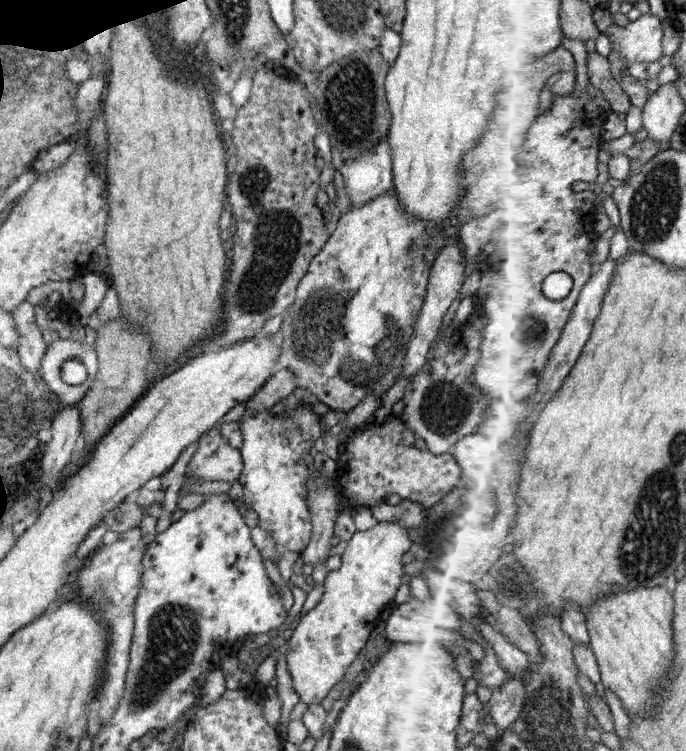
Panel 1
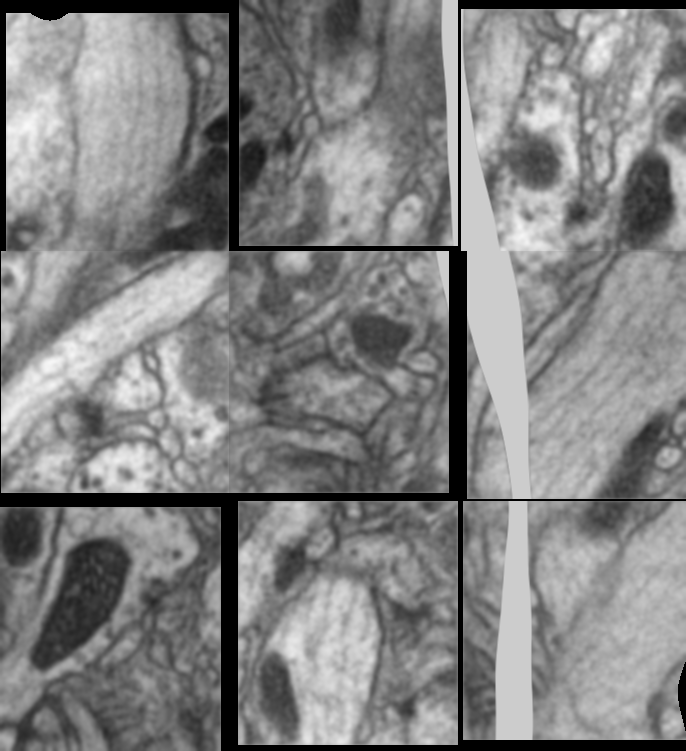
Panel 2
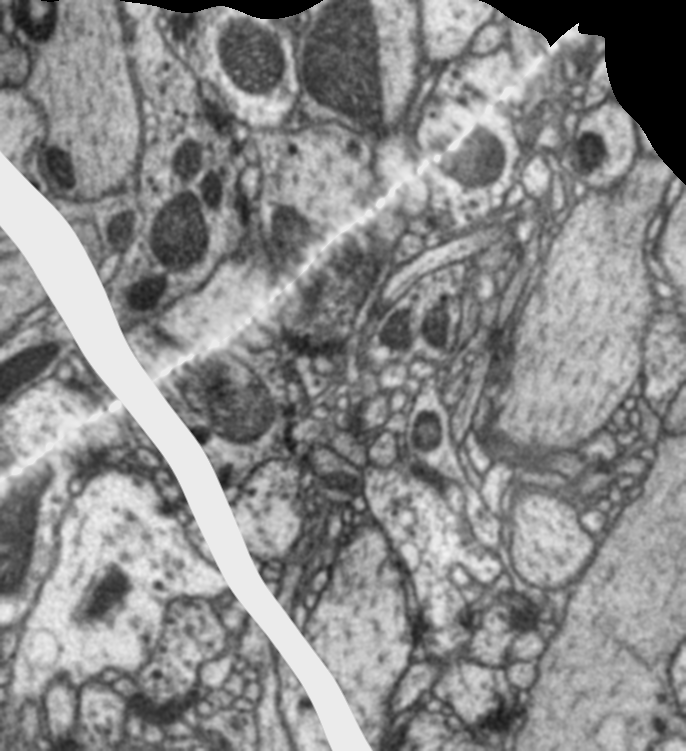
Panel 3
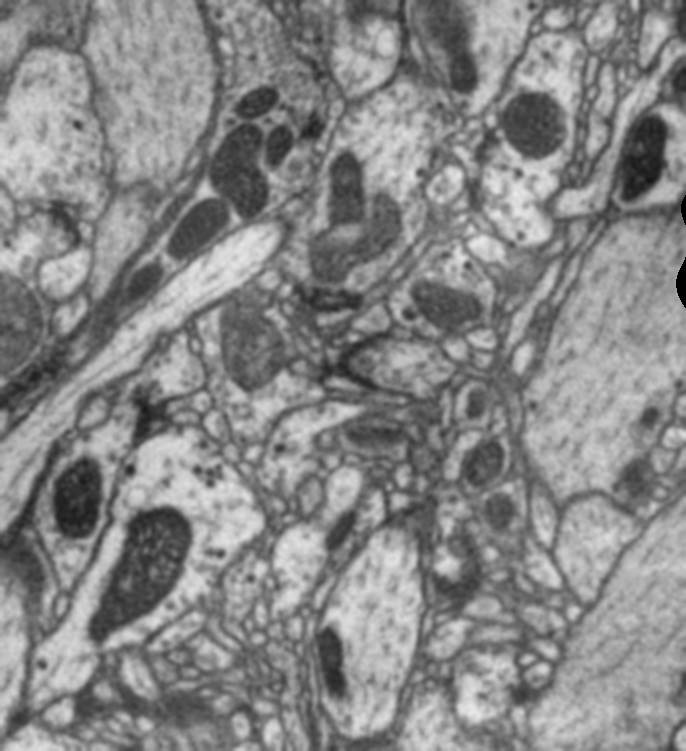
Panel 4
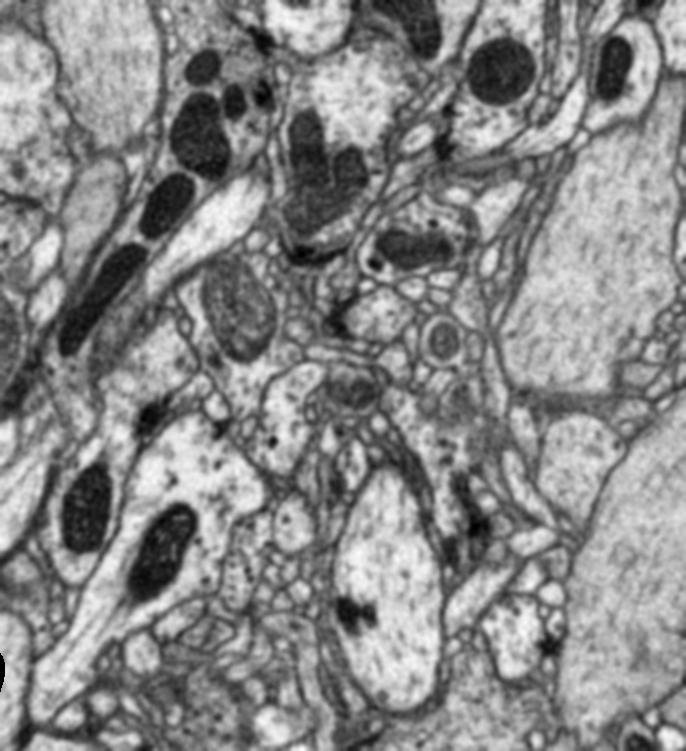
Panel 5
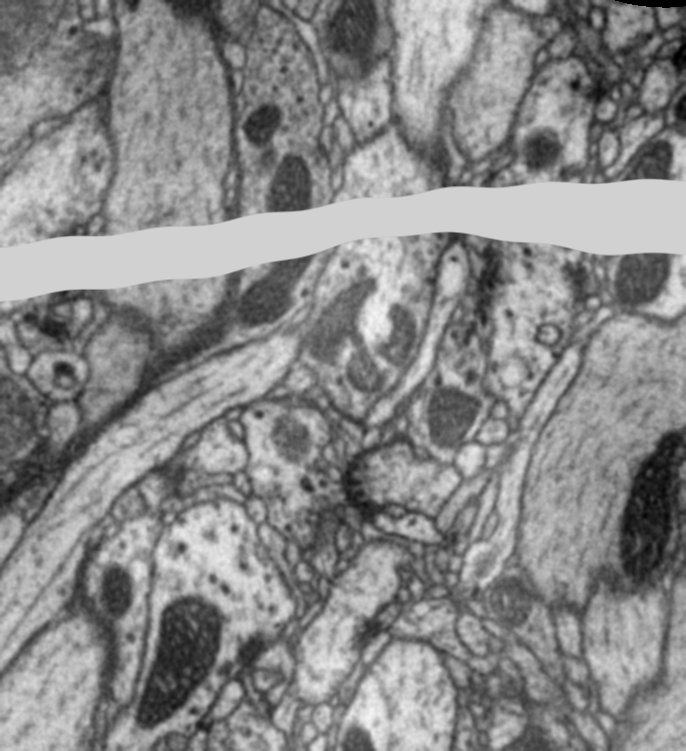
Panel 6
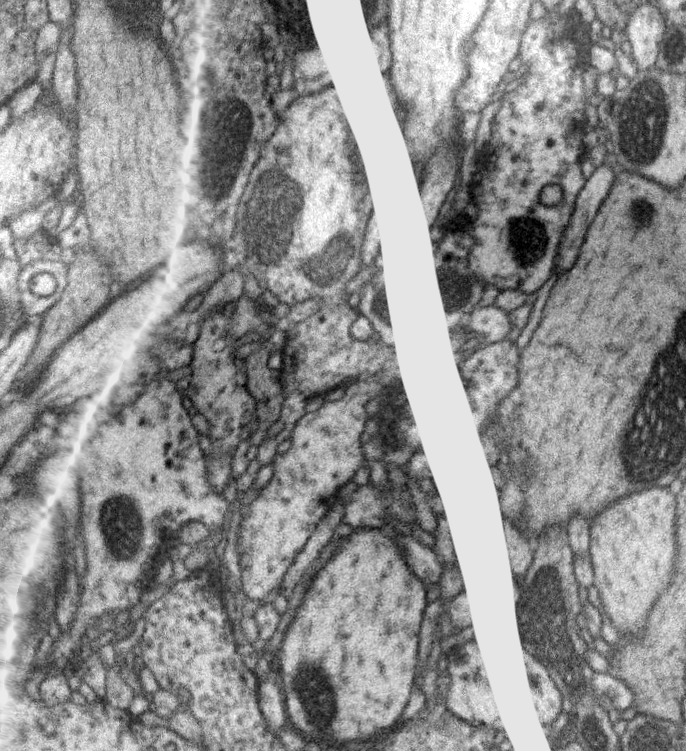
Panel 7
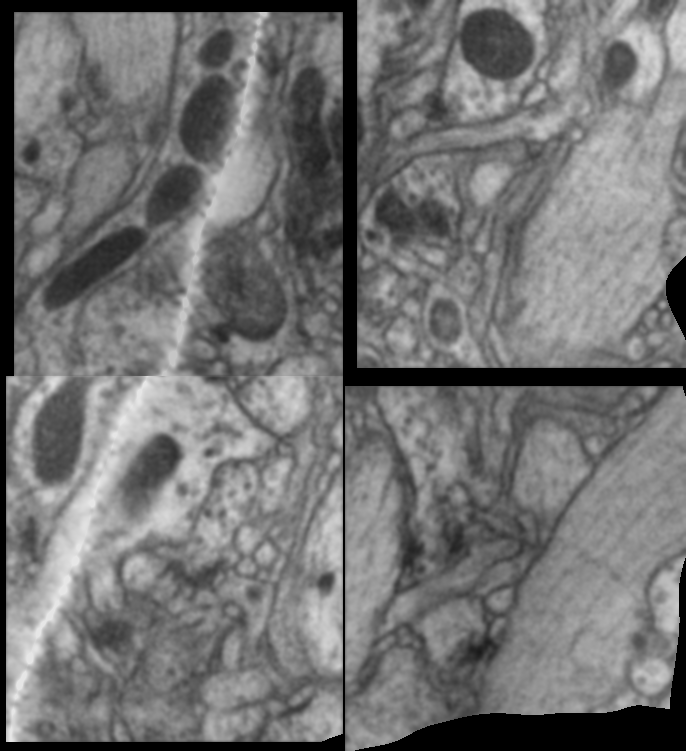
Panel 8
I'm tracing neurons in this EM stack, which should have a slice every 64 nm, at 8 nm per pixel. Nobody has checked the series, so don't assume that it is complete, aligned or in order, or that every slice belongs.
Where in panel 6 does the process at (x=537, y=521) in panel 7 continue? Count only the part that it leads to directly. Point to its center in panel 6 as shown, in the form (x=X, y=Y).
(x=601, y=482)

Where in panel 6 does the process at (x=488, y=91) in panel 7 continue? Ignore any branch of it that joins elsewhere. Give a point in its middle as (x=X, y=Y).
(x=483, y=109)

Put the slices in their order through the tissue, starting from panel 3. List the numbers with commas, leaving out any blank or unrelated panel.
3, 8, 5, 4, 2, 6, 1, 7

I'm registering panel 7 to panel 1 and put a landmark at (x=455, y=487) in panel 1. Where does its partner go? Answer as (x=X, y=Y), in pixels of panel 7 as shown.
(x=467, y=353)

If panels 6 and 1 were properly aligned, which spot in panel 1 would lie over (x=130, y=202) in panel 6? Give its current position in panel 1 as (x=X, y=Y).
(x=132, y=236)

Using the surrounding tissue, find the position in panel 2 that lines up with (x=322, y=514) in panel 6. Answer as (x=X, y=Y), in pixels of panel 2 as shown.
(x=229, y=440)

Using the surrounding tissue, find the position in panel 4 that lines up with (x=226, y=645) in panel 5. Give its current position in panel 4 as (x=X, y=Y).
(x=222, y=672)

